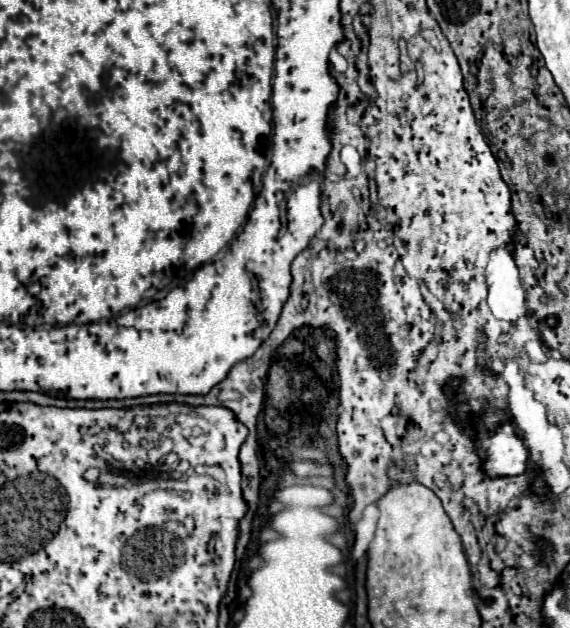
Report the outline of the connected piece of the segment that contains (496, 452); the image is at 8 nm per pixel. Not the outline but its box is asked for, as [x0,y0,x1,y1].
[478,422,528,476]

